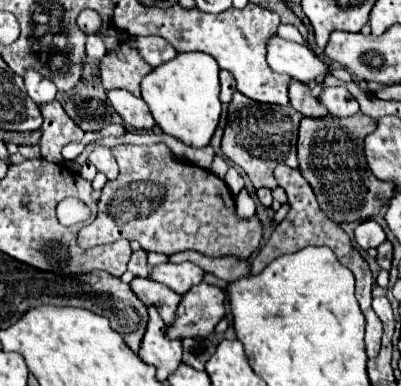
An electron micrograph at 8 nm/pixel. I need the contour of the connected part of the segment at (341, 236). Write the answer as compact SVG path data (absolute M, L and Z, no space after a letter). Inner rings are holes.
M279 165L275 169L275 179L277 183L285 189L287 197L289 197L289 213L287 217L283 219L283 223L273 231L273 235L269 237L269 241L259 249L259 255L255 255L255 259L251 261L251 275L257 275L261 273L273 259L285 255L285 253L295 253L307 245L325 245L329 249L333 249L333 253L337 255L339 263L349 267L351 273L355 275L355 295L357 295L357 301L361 305L361 311L367 319L367 329L365 329L365 349L367 349L367 357L377 357L379 353L379 347L381 347L381 338L383 335L383 324L379 321L379 317L375 315L371 303L372 303L372 289L373 289L373 277L371 271L369 271L369 265L365 263L365 259L359 255L359 251L351 245L349 241L349 235L341 229L341 225L337 225L335 221L331 221L321 209L319 209L319 203L315 199L315 193L311 189L311 185L303 179L303 175L291 167L285 167L285 165Z

